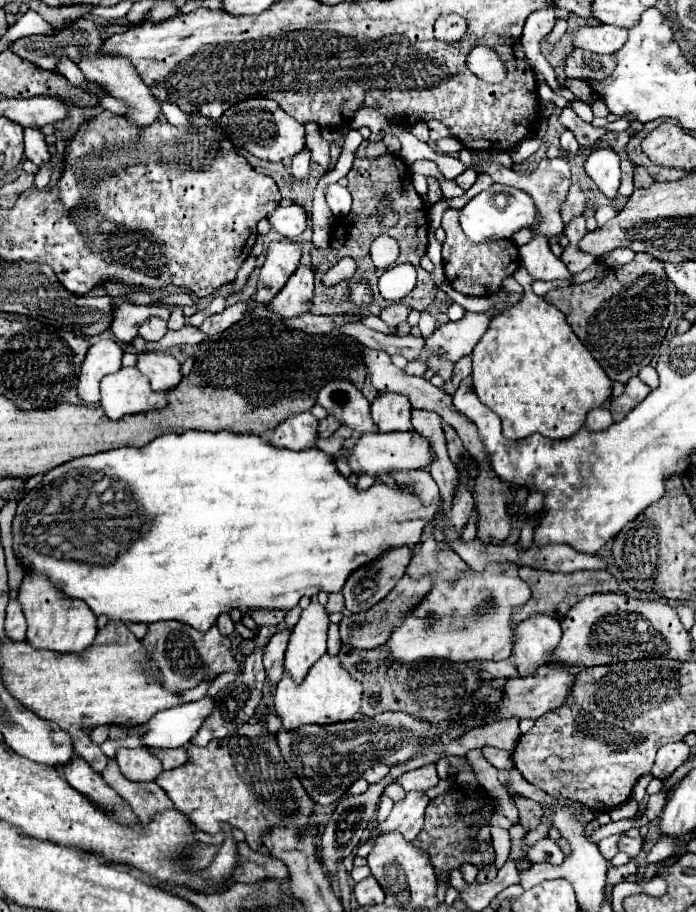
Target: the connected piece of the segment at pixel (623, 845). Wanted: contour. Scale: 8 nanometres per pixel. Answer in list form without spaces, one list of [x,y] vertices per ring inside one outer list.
[[[622,836],[620,842],[618,842],[618,850],[620,850],[620,852],[626,852],[626,854],[632,856],[632,858],[638,856],[640,848],[642,848],[642,838],[628,838],[628,836]]]

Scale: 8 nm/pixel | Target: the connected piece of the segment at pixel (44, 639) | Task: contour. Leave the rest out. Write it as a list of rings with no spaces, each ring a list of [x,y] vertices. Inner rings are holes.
[[[26,574],[18,590],[18,602],[28,622],[26,642],[30,646],[54,652],[80,652],[92,644],[96,636],[96,616],[90,612],[86,602],[60,594],[46,576]]]

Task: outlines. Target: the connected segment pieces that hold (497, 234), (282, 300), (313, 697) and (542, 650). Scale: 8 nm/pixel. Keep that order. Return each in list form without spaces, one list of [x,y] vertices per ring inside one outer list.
[[[492,184],[488,190],[476,194],[460,214],[460,224],[466,236],[474,242],[488,242],[488,240],[500,240],[506,238],[510,240],[514,232],[520,228],[532,228],[536,224],[536,208],[534,200],[518,188],[510,188],[504,184]]]
[[[300,264],[298,270],[286,282],[286,286],[272,298],[268,308],[282,318],[304,314],[310,310],[312,292],[314,292],[314,270],[306,264]]]
[[[322,656],[306,674],[306,680],[292,682],[292,678],[284,672],[282,680],[276,684],[274,692],[274,710],[282,720],[286,730],[298,728],[302,724],[330,724],[342,720],[354,720],[360,712],[362,684],[356,682],[342,666],[338,658]]]
[[[534,616],[524,622],[520,622],[514,630],[514,662],[518,668],[518,674],[530,676],[536,668],[546,664],[546,654],[552,654],[556,650],[562,636],[562,628],[558,620],[550,616]]]

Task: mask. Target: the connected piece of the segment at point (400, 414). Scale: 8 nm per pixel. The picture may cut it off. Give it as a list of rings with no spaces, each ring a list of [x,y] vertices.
[[[380,394],[372,402],[372,420],[376,422],[380,432],[404,432],[412,428],[410,418],[410,402],[402,394]]]

